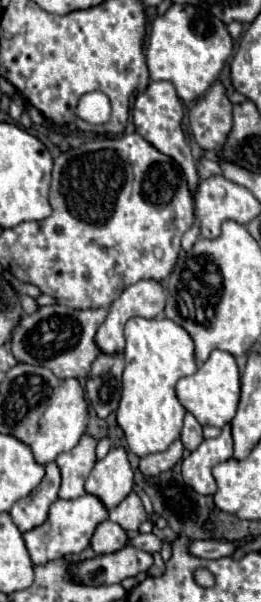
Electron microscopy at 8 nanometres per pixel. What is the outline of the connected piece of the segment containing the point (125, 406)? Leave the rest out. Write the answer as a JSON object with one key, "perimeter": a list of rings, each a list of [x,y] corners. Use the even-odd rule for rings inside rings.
{"perimeter":[[[131,318],[125,326],[125,370],[123,394],[117,408],[117,424],[125,432],[127,446],[139,458],[155,452],[165,452],[181,434],[185,408],[175,396],[179,378],[197,370],[193,356],[193,340],[167,318]]]}

